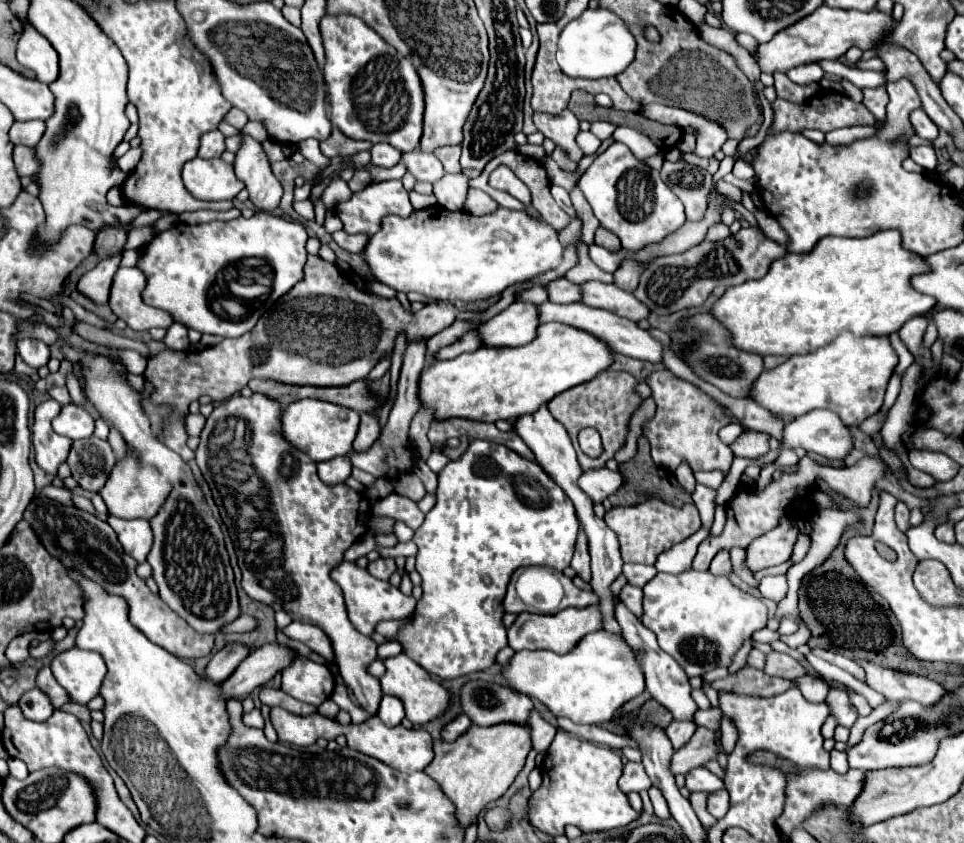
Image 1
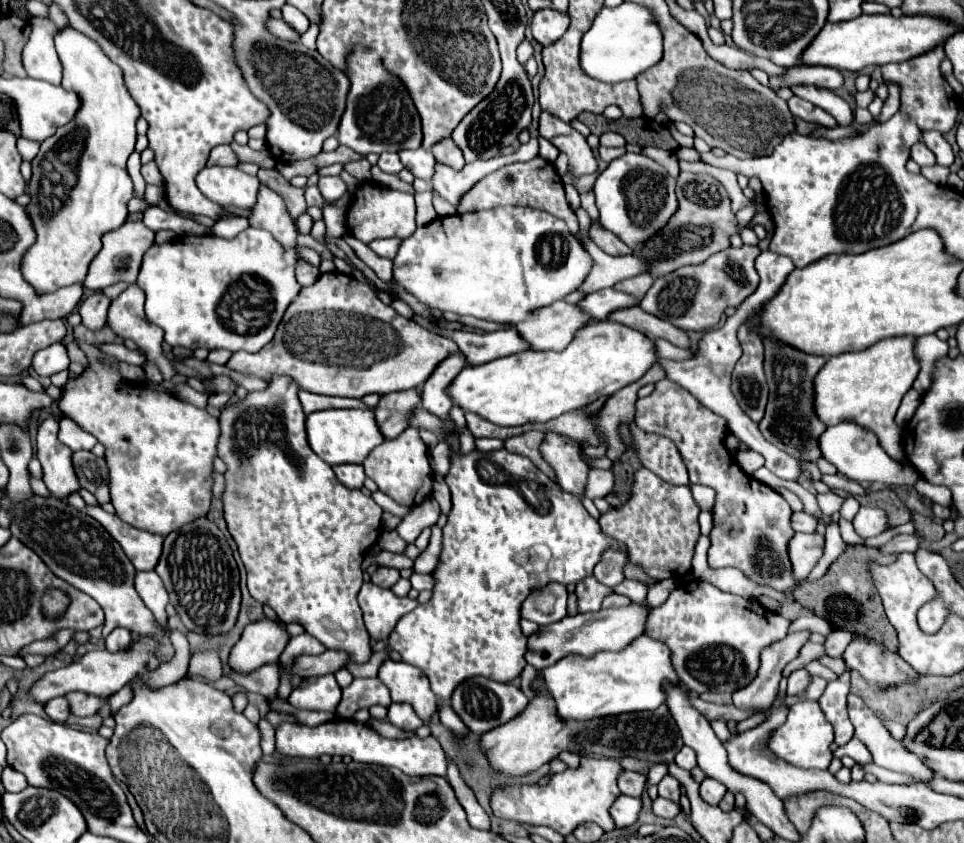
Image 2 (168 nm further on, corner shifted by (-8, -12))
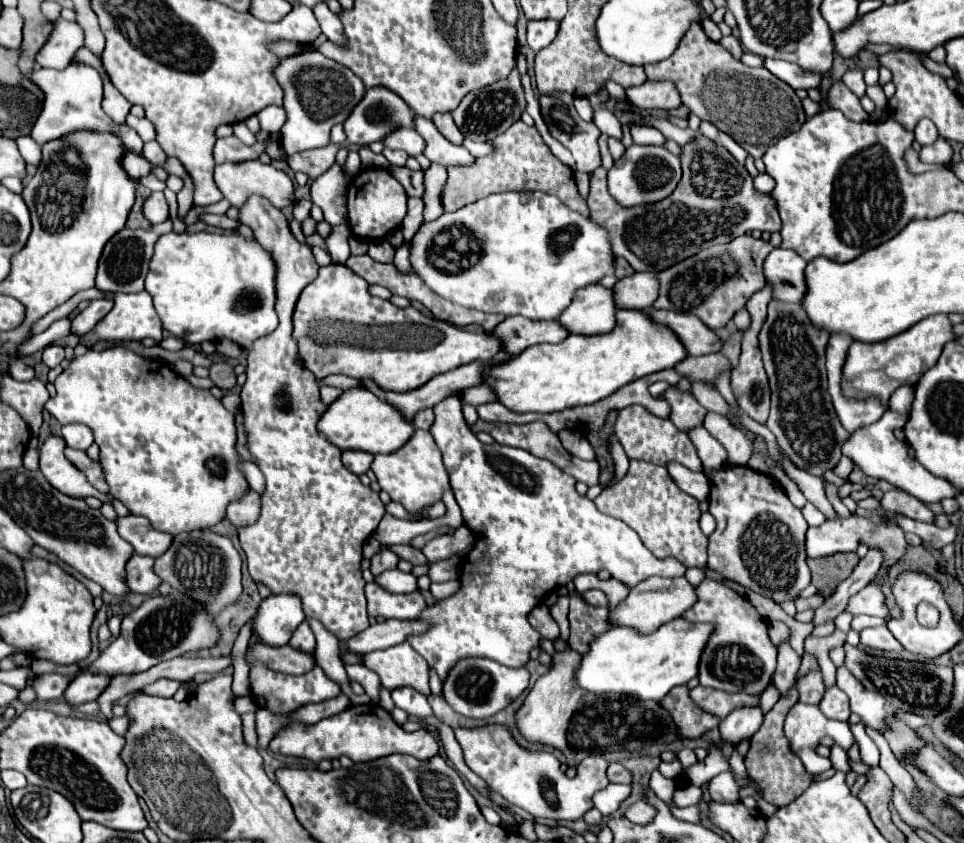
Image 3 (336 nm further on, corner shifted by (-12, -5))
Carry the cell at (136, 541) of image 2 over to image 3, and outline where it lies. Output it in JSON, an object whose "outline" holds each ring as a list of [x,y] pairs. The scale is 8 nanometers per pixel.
{"outline":[[[131,513],[127,517],[117,517],[115,523],[119,529],[119,535],[135,547],[137,555],[159,557],[171,545],[173,537],[169,533],[161,533],[157,529],[151,529],[151,525],[145,517]]]}

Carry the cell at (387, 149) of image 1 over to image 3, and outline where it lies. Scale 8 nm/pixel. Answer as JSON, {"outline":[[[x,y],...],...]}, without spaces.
{"outline":[[[389,147],[383,149],[383,155],[385,155],[385,159],[387,159],[391,165],[405,165],[405,161],[407,161],[407,153],[393,151],[393,149],[389,149]]]}

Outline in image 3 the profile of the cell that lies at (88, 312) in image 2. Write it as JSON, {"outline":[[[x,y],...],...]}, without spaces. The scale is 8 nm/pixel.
{"outline":[[[93,299],[89,301],[89,305],[75,315],[75,319],[71,321],[73,325],[73,333],[89,333],[93,331],[93,327],[111,311],[113,301],[109,299]]]}

